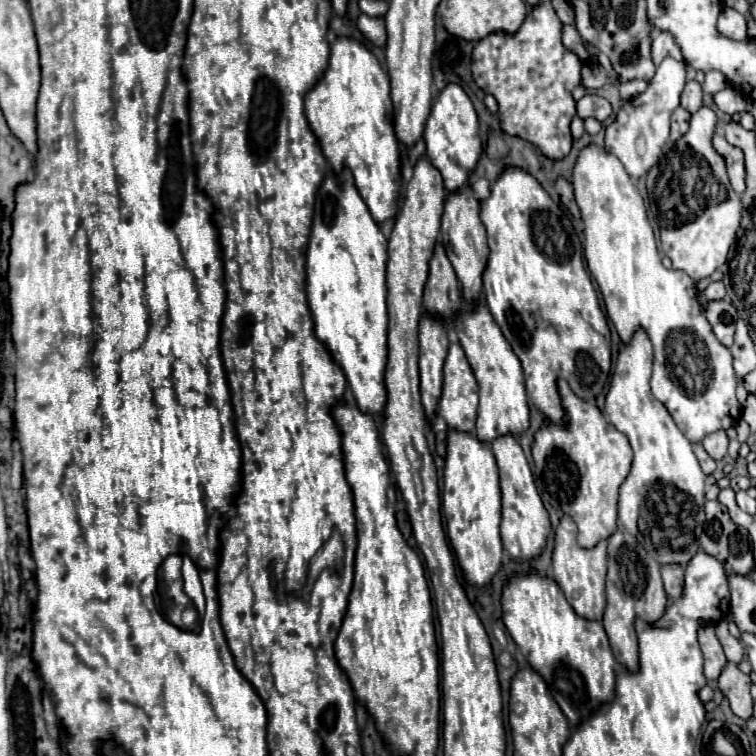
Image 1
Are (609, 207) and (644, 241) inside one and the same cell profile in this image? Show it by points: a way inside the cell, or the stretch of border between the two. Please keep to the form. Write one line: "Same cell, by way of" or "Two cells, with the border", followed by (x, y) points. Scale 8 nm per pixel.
Same cell, by way of (640, 236)

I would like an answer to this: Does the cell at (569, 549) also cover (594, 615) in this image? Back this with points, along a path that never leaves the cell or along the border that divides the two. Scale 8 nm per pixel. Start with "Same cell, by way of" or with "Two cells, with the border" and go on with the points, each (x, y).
Same cell, by way of (583, 577), (593, 615)

